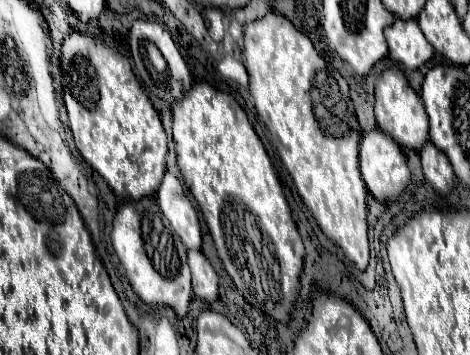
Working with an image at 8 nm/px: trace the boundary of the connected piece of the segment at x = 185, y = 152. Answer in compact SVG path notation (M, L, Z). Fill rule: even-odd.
M206 81L194 83L192 89L172 105L172 123L182 179L200 205L226 273L232 277L234 285L250 305L260 307L266 315L286 323L298 295L304 243L296 231L282 185L260 137L252 129L238 101L230 93L222 93Z

